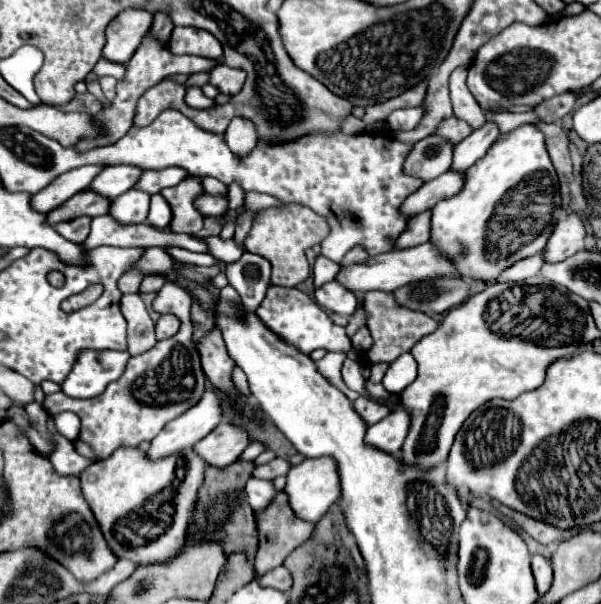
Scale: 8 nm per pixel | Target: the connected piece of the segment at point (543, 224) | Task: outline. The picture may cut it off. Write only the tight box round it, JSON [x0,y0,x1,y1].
[430,124,560,280]

